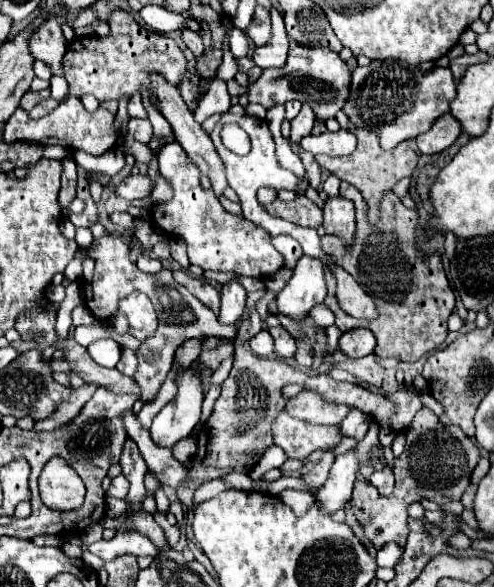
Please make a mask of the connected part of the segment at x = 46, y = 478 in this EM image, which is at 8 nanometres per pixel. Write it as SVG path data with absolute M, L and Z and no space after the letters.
M52 458L40 476L42 502L56 510L74 510L84 502L84 482L62 458Z

